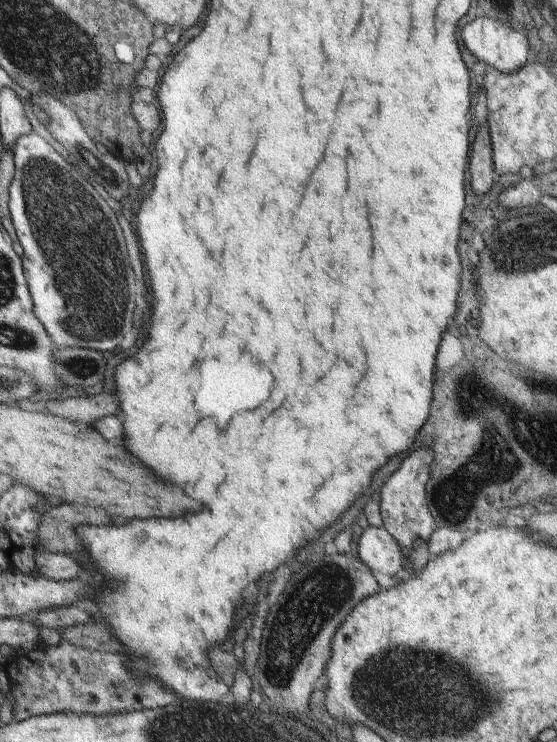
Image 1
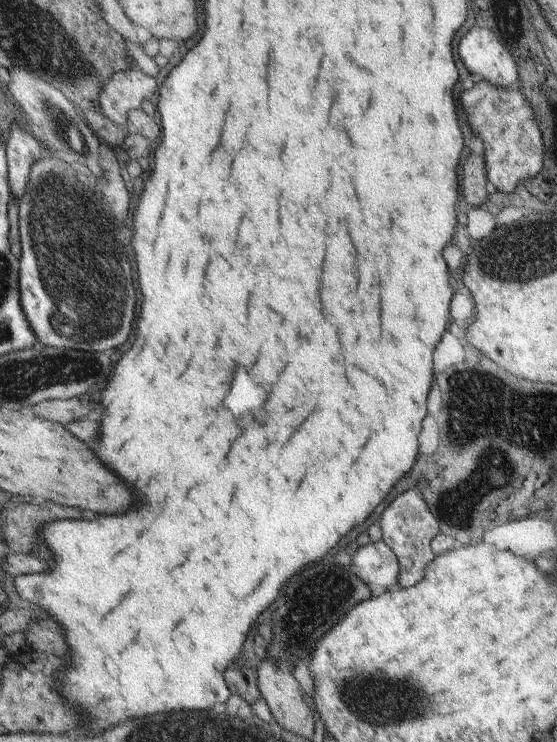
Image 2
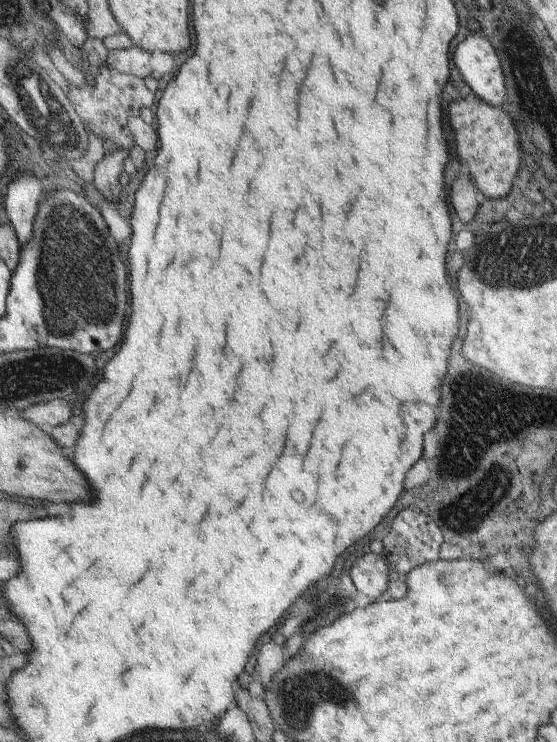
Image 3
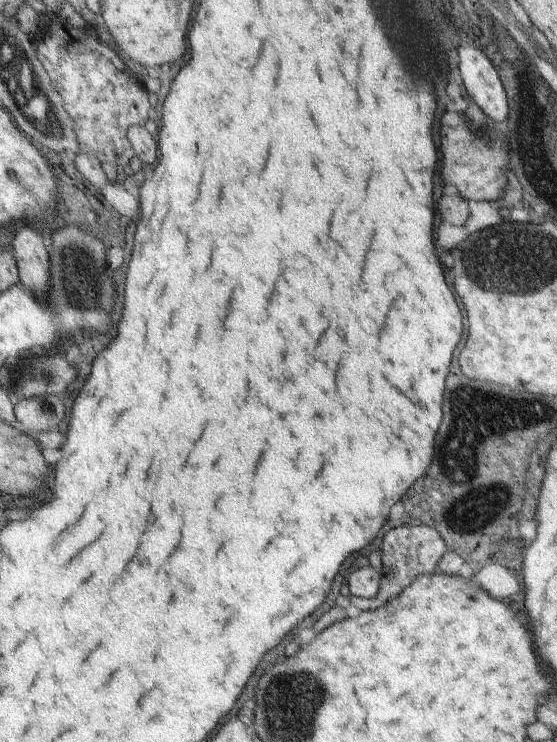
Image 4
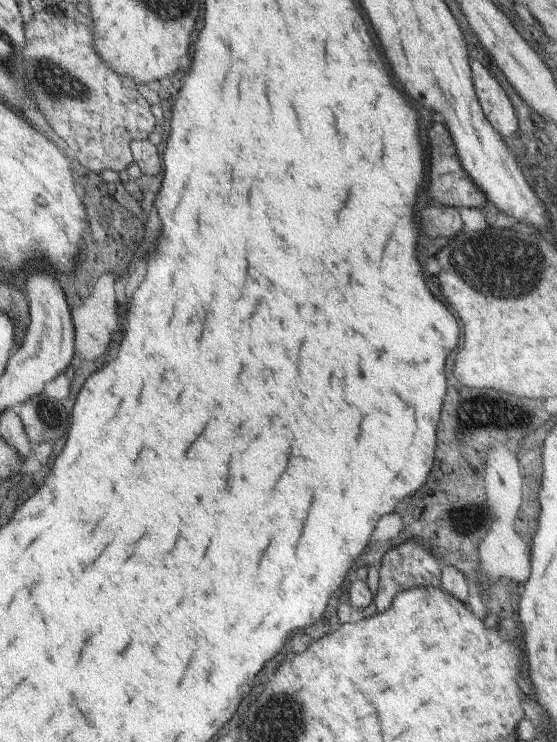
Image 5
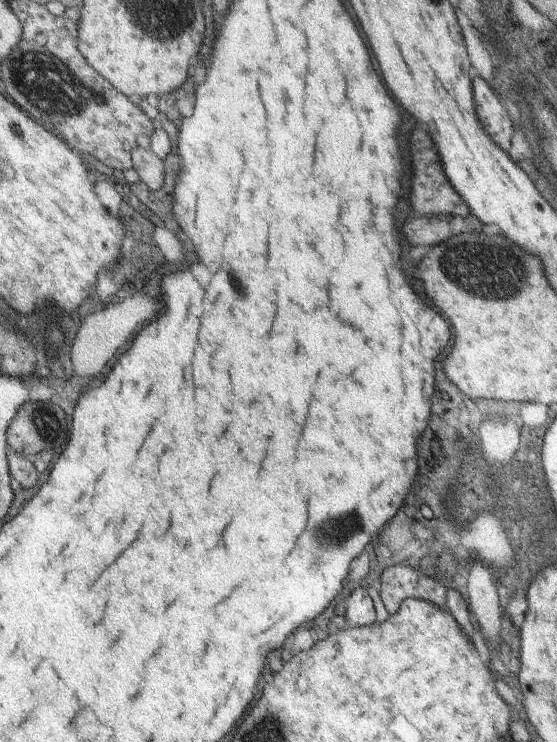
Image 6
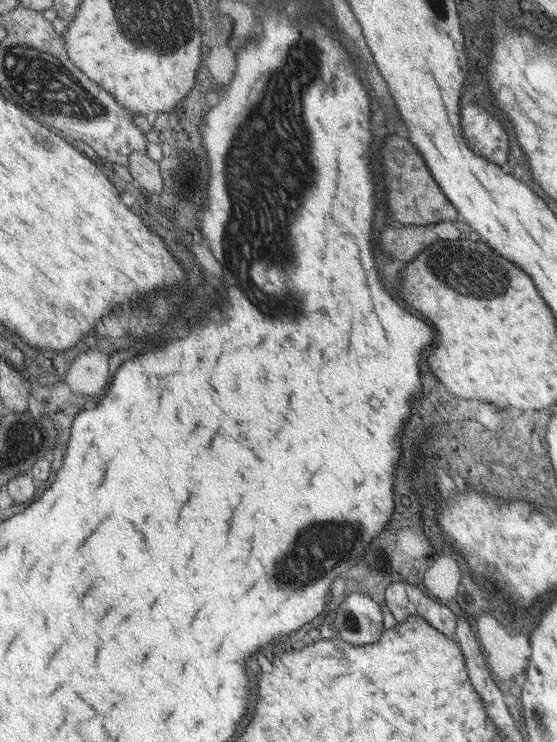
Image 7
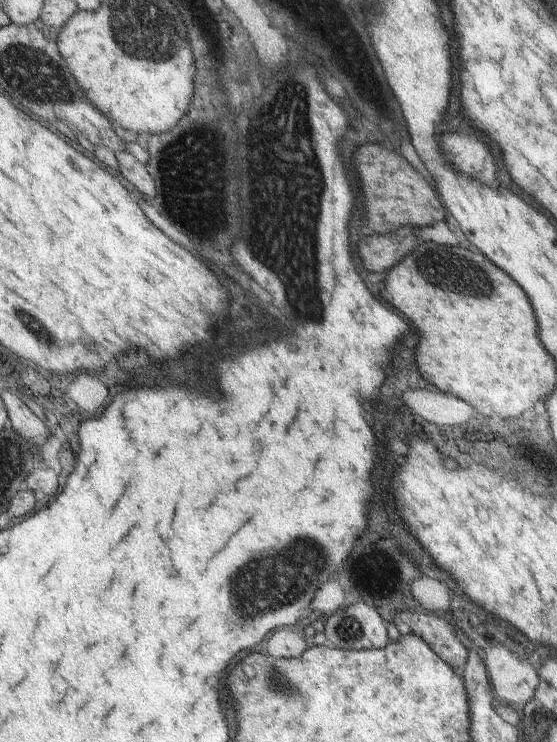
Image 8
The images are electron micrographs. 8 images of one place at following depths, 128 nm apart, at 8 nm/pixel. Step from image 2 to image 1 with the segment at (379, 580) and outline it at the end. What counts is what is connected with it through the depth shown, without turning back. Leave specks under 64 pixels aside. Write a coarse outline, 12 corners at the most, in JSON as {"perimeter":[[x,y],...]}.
{"perimeter":[[384,527],[358,540],[358,558],[370,570],[395,578],[403,552]]}

